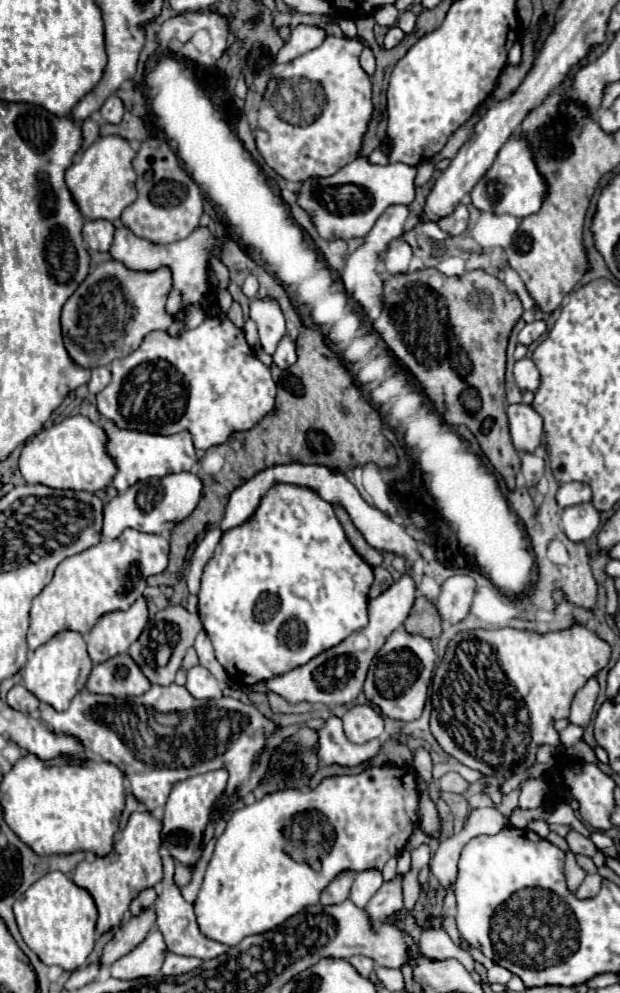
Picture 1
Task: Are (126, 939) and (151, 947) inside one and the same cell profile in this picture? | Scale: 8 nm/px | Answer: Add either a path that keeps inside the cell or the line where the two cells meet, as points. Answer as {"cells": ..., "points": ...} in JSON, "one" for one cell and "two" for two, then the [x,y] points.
{"cells":"two","points":[[106,970],[111,965],[114,965],[115,961],[127,956],[135,947],[143,943],[152,930]]}

